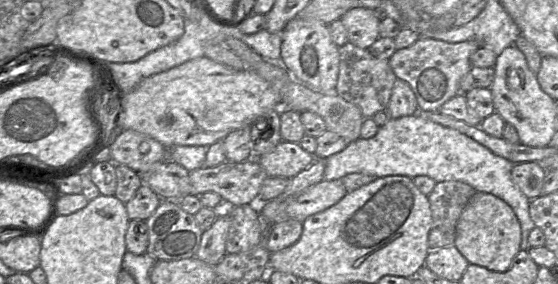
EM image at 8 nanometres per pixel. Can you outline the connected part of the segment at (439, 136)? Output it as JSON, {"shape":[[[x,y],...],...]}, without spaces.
{"shape":[[[411,115],[389,118],[373,137],[359,138],[342,151],[326,158],[324,180],[332,181],[351,173],[361,173],[376,178],[390,175],[414,178],[423,175],[432,178],[436,183],[450,180],[464,182],[476,192],[495,195],[513,209],[521,226],[520,248],[528,251],[528,236],[535,224],[530,218],[530,200],[512,181],[513,165],[509,160],[495,155],[485,146],[453,128]]]}

